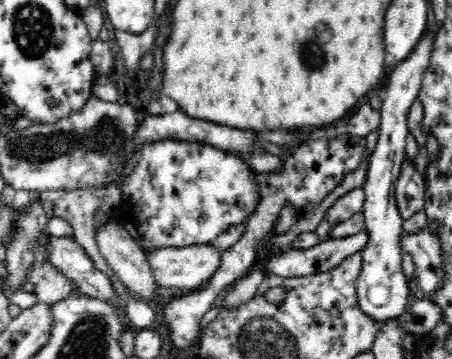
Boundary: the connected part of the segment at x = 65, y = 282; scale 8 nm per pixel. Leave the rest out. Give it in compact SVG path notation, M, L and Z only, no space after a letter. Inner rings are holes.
M36 261L30 270L28 280L35 285L34 292L38 302L49 305L58 304L58 302L70 298L72 294L78 293L76 283L50 263L41 264L41 262Z

